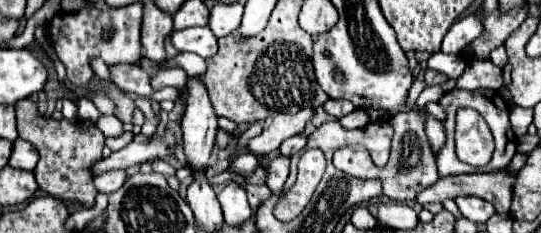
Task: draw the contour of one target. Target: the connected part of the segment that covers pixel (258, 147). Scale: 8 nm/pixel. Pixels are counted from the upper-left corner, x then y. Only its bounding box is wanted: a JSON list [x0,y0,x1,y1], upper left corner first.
[247,107,313,155]

